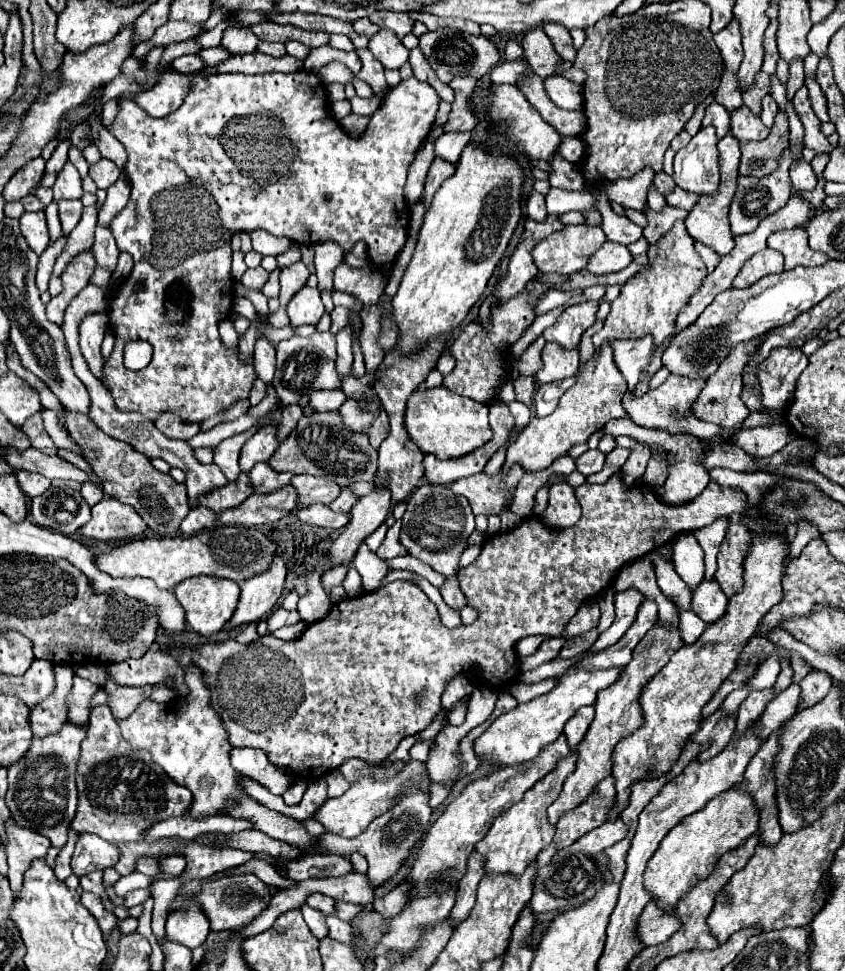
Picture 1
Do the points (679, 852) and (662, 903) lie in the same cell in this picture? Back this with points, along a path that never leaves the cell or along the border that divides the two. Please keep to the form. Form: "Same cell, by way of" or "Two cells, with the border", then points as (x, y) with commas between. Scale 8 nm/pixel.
Same cell, by way of (670, 878)

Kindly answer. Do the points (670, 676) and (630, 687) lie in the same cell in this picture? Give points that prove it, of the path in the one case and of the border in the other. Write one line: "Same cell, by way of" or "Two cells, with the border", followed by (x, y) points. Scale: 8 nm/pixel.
Two cells, with the border (642, 713), (638, 698), (643, 685), (648, 683), (651, 677), (654, 677), (661, 669), (667, 666), (669, 659), (677, 650)

